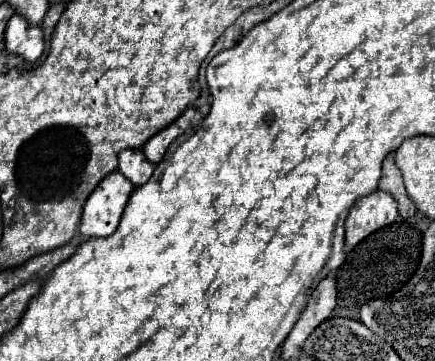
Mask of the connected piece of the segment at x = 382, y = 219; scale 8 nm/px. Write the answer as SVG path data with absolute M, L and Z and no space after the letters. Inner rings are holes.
M374 191L366 197L360 197L346 217L346 247L352 249L370 233L392 225L396 217L398 203L392 195L384 191Z

